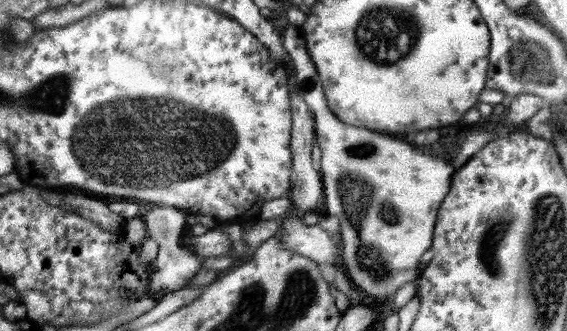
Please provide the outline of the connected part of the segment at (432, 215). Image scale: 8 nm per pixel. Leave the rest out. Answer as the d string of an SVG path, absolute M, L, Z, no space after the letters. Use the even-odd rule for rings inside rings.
M290 24L287 28L283 28L282 41L287 54L293 61L293 67L295 67L297 92L314 114L315 139L322 152L320 177L323 183L325 212L326 215L339 218L342 236L340 256L345 265L345 272L354 288L367 298L368 304L372 305L374 299L381 300L381 298L394 295L403 284L415 282L419 278L423 267L419 258L431 248L433 226L435 226L439 204L448 194L451 179L456 170L445 160L419 154L415 150L415 146L411 146L407 142L393 140L393 138L373 132L373 130L349 126L341 122L339 118L335 118L327 108L323 86L315 64L311 61L300 27ZM383 208L393 210L397 220L395 222L383 220L383 218L391 218L391 216L381 214Z

